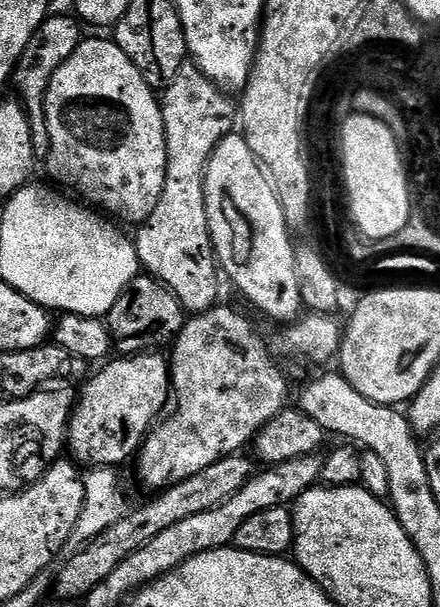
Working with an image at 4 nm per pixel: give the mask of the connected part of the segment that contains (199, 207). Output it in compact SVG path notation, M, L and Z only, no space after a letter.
M184 64L180 68L176 80L172 80L172 84L166 87L160 98L166 137L166 179L164 192L160 192L160 204L156 204L156 208L152 208L152 216L148 216L148 220L137 227L138 261L141 269L149 277L163 282L178 297L183 310L191 315L203 314L219 301L220 270L216 265L214 244L210 240L204 183L206 165L212 152L220 144L220 140L227 138L236 126L236 102L230 98L233 97L211 78L204 76L193 64Z

